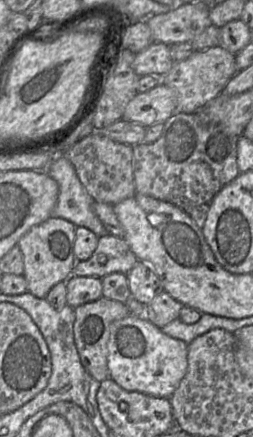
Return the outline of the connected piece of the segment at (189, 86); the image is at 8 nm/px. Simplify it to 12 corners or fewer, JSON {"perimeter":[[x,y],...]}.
{"perimeter":[[221,46],[174,62],[159,83],[176,112],[193,113],[237,73]]}

